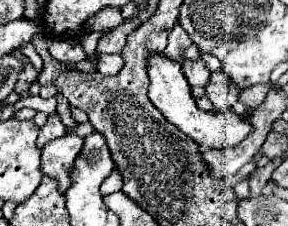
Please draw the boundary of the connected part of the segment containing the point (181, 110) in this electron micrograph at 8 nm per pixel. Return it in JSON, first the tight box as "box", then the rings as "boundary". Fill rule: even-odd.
{"box":[147,53,251,149],"boundary":[[[149,53],[147,59],[147,73],[149,73],[149,99],[151,103],[165,115],[167,121],[177,125],[187,137],[197,141],[205,149],[221,149],[221,147],[235,147],[239,145],[249,133],[251,133],[251,123],[243,121],[237,113],[233,111],[223,111],[223,113],[209,113],[201,111],[195,105],[195,99],[191,95],[191,87],[181,71],[181,63],[167,59],[161,53]]]}

